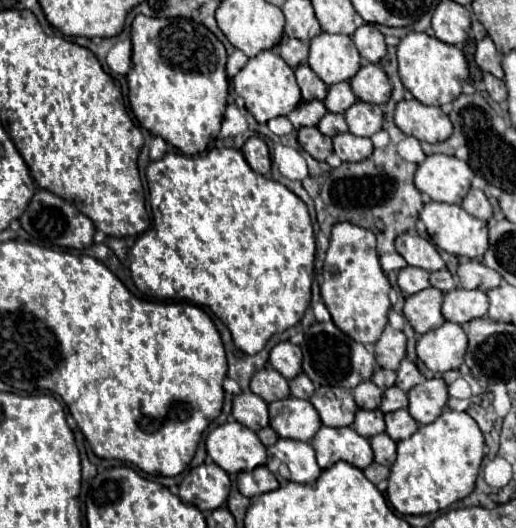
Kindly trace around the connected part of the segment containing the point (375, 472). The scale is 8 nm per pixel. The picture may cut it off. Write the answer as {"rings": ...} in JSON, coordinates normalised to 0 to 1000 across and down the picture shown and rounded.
{"rings":[[[723,875],[715,886],[707,886],[703,894],[707,894],[707,902],[711,902],[723,917],[734,917],[738,909],[746,909],[746,905],[754,902],[754,886],[750,886],[750,883],[738,883],[738,879],[727,879],[727,875]]]}

